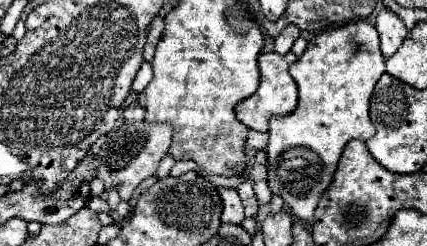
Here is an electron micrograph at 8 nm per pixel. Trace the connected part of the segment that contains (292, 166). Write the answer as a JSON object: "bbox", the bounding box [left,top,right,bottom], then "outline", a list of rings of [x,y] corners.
{"bbox":[267,20,385,224],"outline":[[[367,20],[349,22],[347,26],[325,30],[309,40],[303,56],[289,68],[299,86],[299,104],[291,114],[269,120],[267,168],[269,188],[281,196],[303,222],[313,224],[313,212],[319,196],[333,180],[339,156],[353,138],[369,140],[375,126],[369,118],[369,98],[381,74],[385,58],[379,50],[379,34]]]}

